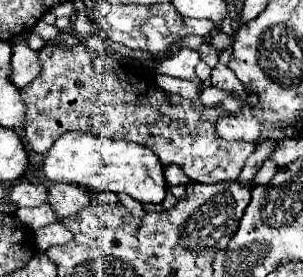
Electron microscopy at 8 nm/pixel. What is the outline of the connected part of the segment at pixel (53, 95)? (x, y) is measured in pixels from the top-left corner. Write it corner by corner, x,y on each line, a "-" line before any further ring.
82,42
68,50
44,46
38,52
38,56
42,60
40,76
36,80
32,80
26,88
20,90
22,100
26,104
24,136
34,152
46,154
52,148
52,144
56,142
56,138
60,138
66,132
78,130
78,132
86,132
86,134
96,134
96,136
114,138
114,140
128,140
128,142
148,146
160,158
160,162
164,166
170,166
170,164
180,166
192,182
218,182
218,180
236,180
244,168
248,154
252,154
256,148
256,144
252,144
252,142
222,140
214,128
216,120
202,118
204,110
210,110
210,108
220,110
220,104
204,106
200,98
190,100
190,98
180,98
176,94
168,94
154,82
154,72
148,68
144,72
144,66
140,66
140,64
132,64
132,62
124,64
124,62
114,60
116,68
98,70
92,64
92,58
100,56
100,54

